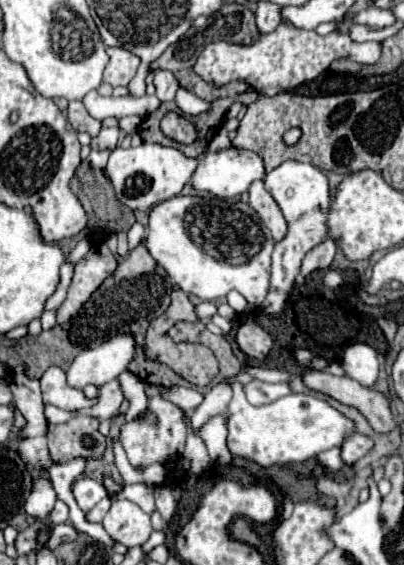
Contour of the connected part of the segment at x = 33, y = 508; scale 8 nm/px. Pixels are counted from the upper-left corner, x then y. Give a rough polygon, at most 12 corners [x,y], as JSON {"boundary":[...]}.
{"boundary":[[47,476],[33,480],[25,512],[49,522],[57,494]]}

